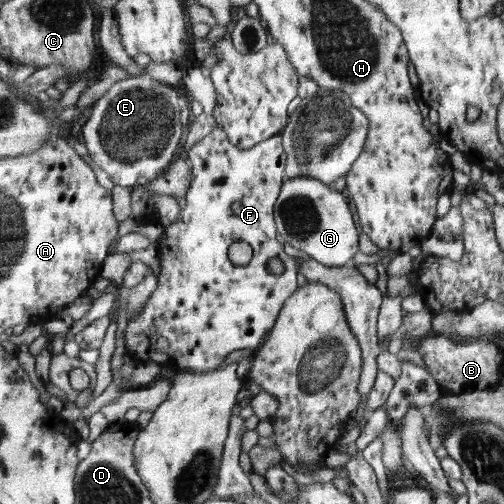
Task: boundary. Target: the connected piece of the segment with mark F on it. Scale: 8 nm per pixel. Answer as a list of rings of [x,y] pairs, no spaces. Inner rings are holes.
[[[217,126],[217,128],[215,128],[211,134],[208,134],[201,142],[198,142],[195,146],[188,149],[188,160],[193,162],[195,178],[185,196],[185,208],[179,211],[176,221],[163,230],[163,233],[156,243],[158,256],[160,258],[160,274],[158,275],[159,288],[151,294],[151,298],[149,298],[149,302],[145,304],[141,316],[139,316],[139,318],[135,316],[133,320],[127,322],[125,344],[126,352],[131,354],[131,356],[140,358],[141,360],[152,361],[170,359],[173,360],[173,364],[180,370],[194,369],[200,372],[212,371],[219,368],[219,366],[225,362],[225,358],[227,358],[231,352],[235,352],[235,350],[251,349],[256,353],[257,350],[263,346],[263,338],[265,338],[265,335],[271,333],[271,330],[273,330],[277,320],[280,318],[281,310],[284,309],[288,299],[298,290],[299,286],[299,282],[297,282],[297,274],[299,272],[297,260],[295,260],[293,256],[287,258],[285,246],[283,243],[279,242],[279,238],[277,238],[277,232],[279,232],[279,230],[276,223],[276,216],[274,215],[277,199],[280,197],[284,182],[287,178],[286,152],[283,146],[283,137],[282,134],[272,136],[260,142],[259,145],[247,150],[233,144],[228,134],[221,126]],[[235,242],[247,242],[251,248],[253,248],[253,257],[247,265],[237,266],[229,260],[229,248],[231,248],[231,244],[235,244]],[[277,257],[281,257],[286,266],[285,274],[281,276],[275,276],[275,274],[269,273],[269,269],[267,269],[267,262],[269,262],[271,258]]]

